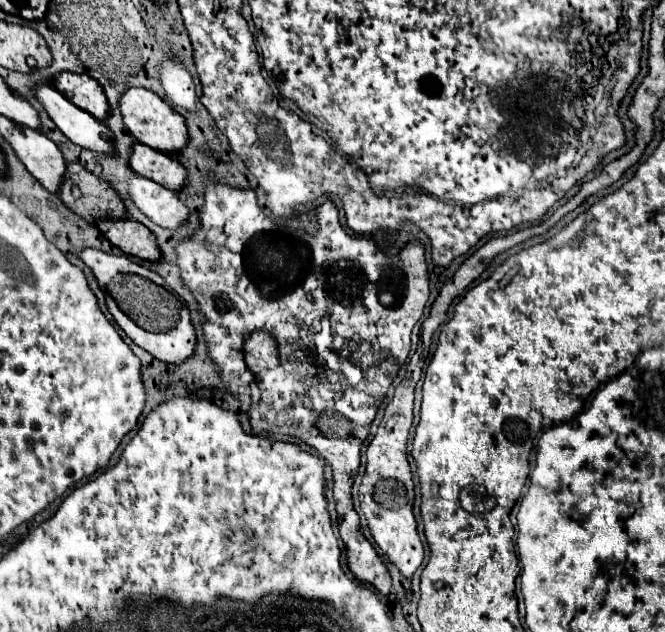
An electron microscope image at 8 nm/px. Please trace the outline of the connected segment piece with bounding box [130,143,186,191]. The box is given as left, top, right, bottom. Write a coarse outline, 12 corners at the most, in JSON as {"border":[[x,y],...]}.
{"border":[[132,145],[132,171],[166,189],[184,185],[184,169],[166,153]]}

